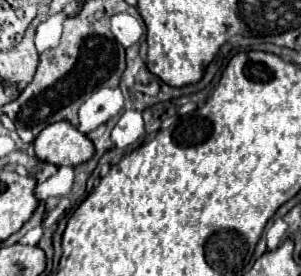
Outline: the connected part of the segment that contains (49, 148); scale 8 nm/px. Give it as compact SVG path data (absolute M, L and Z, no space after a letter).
M68 122L46 126L34 140L36 158L54 166L78 166L92 158L92 142Z

